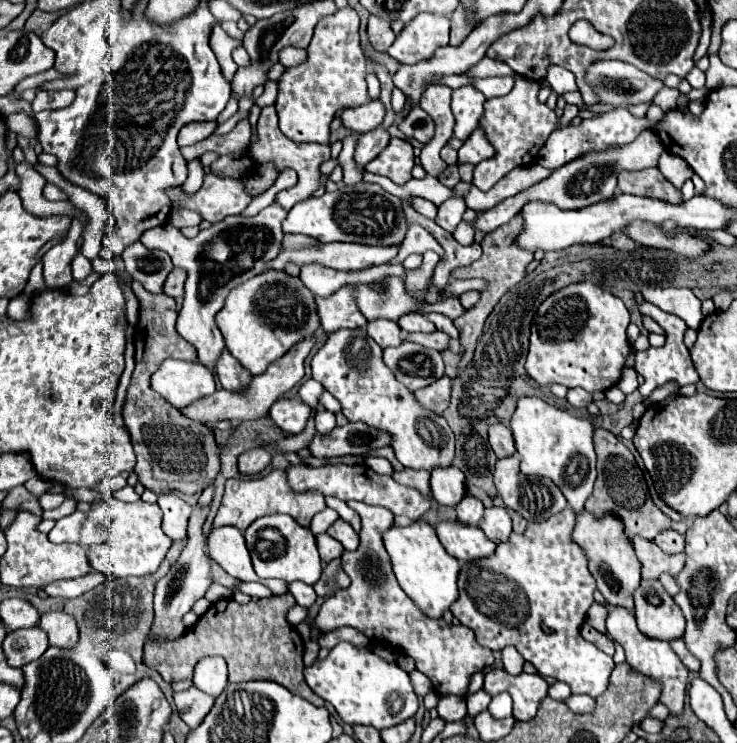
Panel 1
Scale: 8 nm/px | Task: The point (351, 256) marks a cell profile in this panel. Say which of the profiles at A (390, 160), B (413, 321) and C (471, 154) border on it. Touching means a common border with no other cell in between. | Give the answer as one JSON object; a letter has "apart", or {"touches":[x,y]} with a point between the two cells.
{"A":"apart","B":"apart","C":"apart"}

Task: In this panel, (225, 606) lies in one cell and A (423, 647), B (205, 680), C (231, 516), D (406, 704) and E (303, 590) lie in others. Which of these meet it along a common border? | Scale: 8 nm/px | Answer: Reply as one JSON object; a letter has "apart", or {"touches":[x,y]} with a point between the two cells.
{"A":{"touches":[299,634]},"B":{"touches":[213,656]},"C":"apart","D":{"touches":[311,687]},"E":{"touches":[294,597]}}

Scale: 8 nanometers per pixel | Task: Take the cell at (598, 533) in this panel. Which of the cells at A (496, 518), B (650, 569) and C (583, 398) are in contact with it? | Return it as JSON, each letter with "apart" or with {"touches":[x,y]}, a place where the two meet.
{"A":"apart","B":{"touches":[637,557]},"C":"apart"}

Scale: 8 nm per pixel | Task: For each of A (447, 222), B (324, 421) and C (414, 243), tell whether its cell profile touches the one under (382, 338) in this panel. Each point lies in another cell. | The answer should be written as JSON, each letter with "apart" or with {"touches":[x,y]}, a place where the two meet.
{"A":"apart","B":"apart","C":"apart"}

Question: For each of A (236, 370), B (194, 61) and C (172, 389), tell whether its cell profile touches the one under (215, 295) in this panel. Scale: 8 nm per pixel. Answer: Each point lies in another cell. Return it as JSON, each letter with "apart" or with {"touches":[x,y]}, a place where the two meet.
{"A":{"touches":[217,358]},"B":{"touches":[151,227]},"C":{"touches":[204,365]}}

